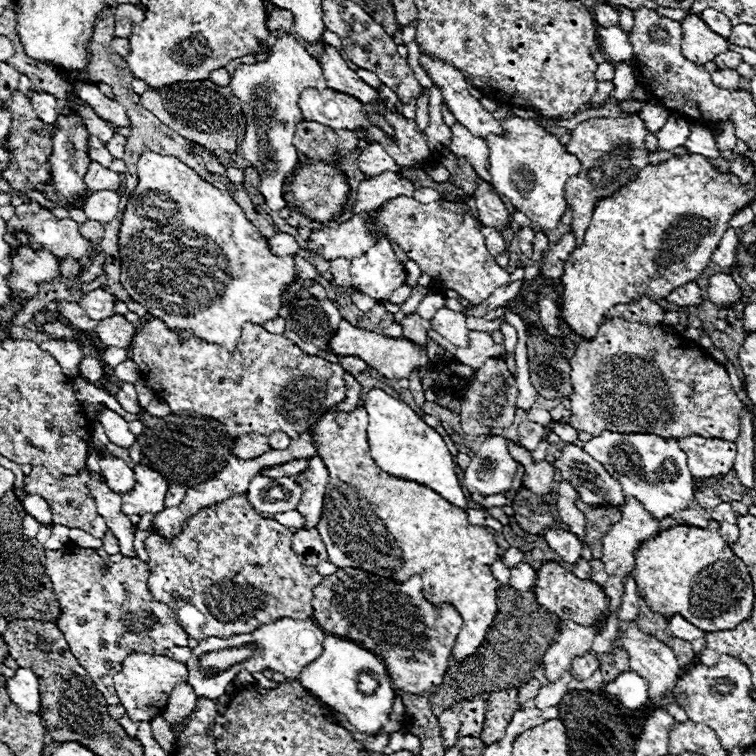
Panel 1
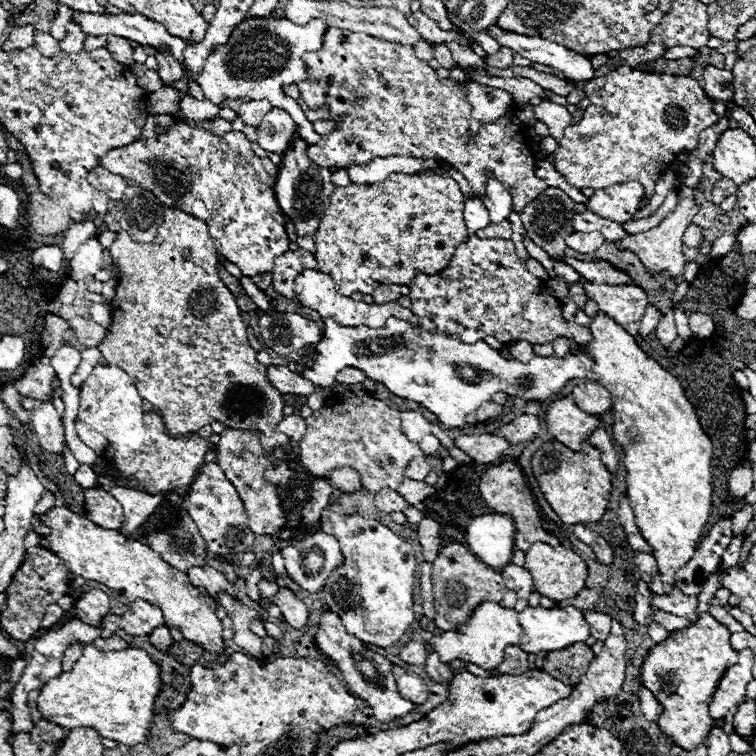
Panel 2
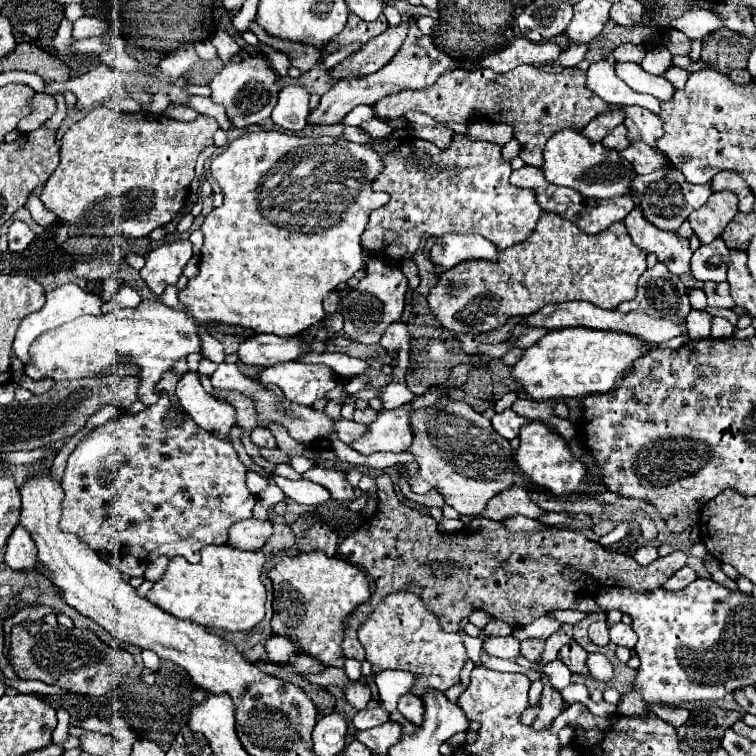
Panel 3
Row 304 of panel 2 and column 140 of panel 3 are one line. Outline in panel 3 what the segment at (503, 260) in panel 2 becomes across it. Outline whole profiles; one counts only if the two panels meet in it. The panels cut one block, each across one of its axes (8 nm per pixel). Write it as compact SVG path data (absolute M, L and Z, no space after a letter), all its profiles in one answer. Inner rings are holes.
M148 410L138 412L138 414L120 414L114 416L112 420L108 420L104 426L98 426L90 436L86 436L76 450L70 454L68 458L68 466L64 472L64 500L62 500L62 520L60 520L60 528L64 532L72 532L76 534L84 544L88 544L88 548L92 550L108 550L108 552L122 552L122 554L132 554L134 558L140 558L142 562L154 562L158 556L184 556L188 562L196 564L198 562L198 554L204 546L220 546L226 544L226 534L228 528L234 522L240 522L244 518L252 516L252 508L256 504L256 498L248 492L248 488L244 486L244 476L246 476L246 466L238 460L238 454L234 450L234 446L230 442L224 440L216 440L214 436L208 436L208 432L204 432L202 428L196 428L196 424L192 424L190 416L184 418L184 428L170 428L170 430L162 430L162 416L152 416L148 414Z

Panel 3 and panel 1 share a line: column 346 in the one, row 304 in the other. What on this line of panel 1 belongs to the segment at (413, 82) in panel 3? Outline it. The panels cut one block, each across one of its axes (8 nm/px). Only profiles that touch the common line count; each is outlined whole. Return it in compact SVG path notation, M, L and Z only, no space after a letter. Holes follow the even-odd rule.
M92 290L84 294L78 304L92 320L102 320L114 314L114 300L116 298L110 294L110 290Z

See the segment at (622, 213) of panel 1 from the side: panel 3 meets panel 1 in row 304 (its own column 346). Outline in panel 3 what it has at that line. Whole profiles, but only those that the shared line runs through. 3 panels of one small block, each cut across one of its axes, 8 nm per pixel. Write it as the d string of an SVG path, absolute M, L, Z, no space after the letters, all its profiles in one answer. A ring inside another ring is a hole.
M312 550L282 558L268 572L268 578L272 580L274 588L272 632L280 636L286 632L290 640L296 640L296 644L304 648L304 654L320 662L334 662L342 658L342 618L348 616L358 604L368 600L370 594L370 584L364 572L342 558L328 558L320 550Z

